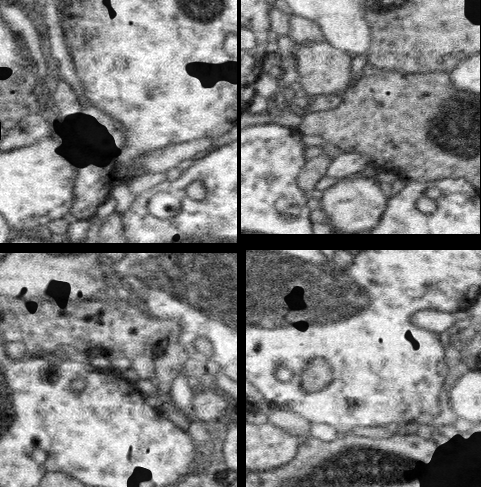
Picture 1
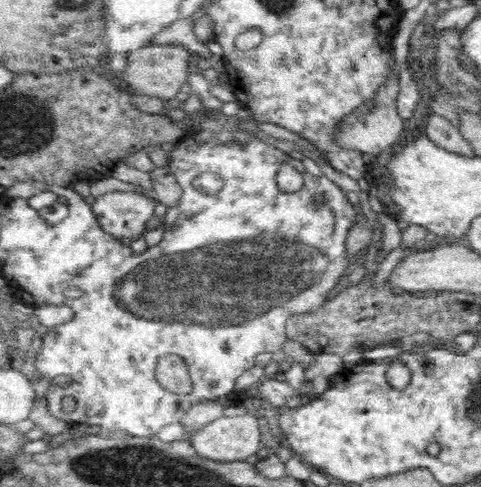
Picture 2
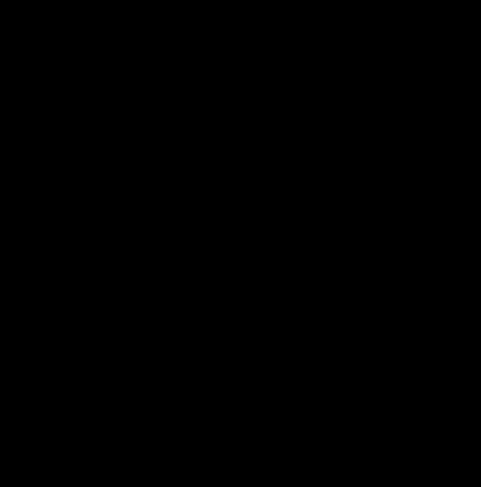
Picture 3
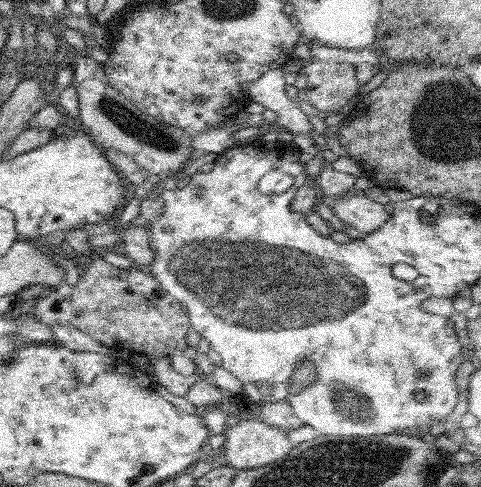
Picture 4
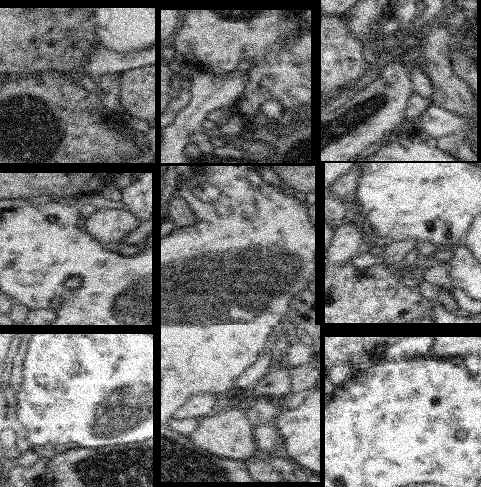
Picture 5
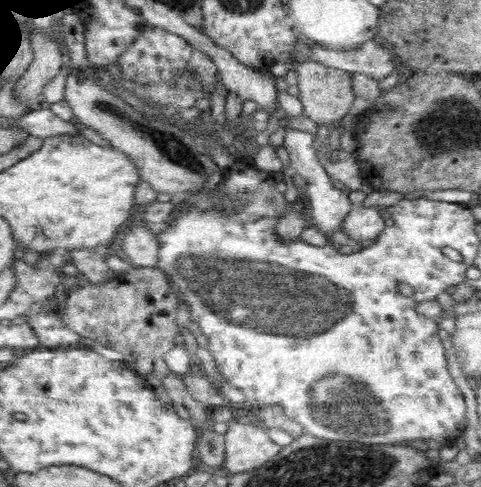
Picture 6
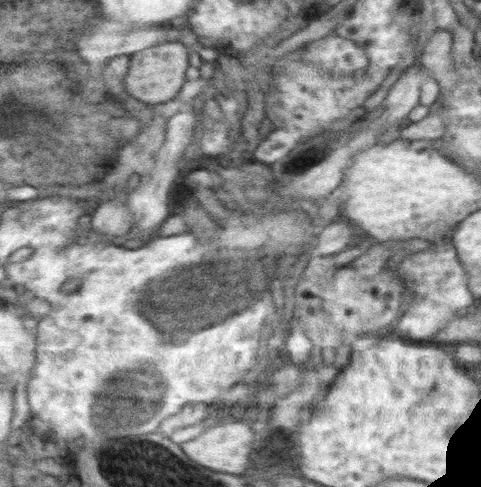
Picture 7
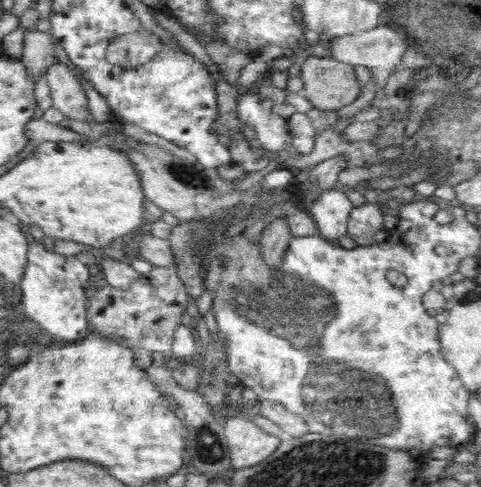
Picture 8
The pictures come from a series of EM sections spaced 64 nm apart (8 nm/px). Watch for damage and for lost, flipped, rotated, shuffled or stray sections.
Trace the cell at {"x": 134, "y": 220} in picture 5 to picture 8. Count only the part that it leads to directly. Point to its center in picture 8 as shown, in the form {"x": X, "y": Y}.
{"x": 366, "y": 221}

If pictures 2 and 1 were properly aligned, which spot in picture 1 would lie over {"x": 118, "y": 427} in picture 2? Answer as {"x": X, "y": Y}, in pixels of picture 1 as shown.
{"x": 371, "y": 427}

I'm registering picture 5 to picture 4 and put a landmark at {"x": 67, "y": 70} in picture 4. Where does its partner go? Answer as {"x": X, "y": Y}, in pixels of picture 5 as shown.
{"x": 417, "y": 69}

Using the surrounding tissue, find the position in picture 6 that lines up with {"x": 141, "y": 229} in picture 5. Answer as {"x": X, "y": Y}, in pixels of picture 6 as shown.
{"x": 331, "y": 230}

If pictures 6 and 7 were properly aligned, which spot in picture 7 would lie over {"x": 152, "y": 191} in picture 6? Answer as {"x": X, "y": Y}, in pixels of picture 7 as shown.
{"x": 337, "y": 188}

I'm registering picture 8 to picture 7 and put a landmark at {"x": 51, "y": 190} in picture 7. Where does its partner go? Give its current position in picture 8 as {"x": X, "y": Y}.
{"x": 420, "y": 190}

